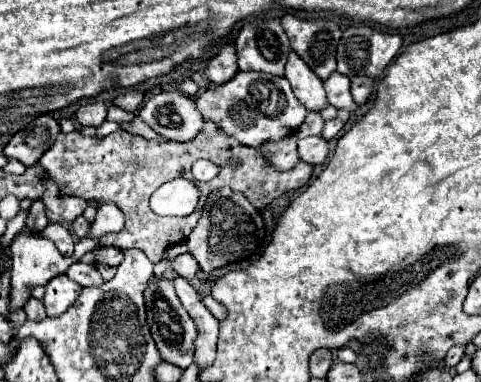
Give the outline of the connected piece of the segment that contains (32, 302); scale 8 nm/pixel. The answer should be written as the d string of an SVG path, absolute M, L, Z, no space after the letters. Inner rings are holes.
M30 298L28 304L24 306L24 312L28 316L28 320L34 320L34 322L40 322L42 318L46 318L46 310L44 310L44 304L36 298Z

